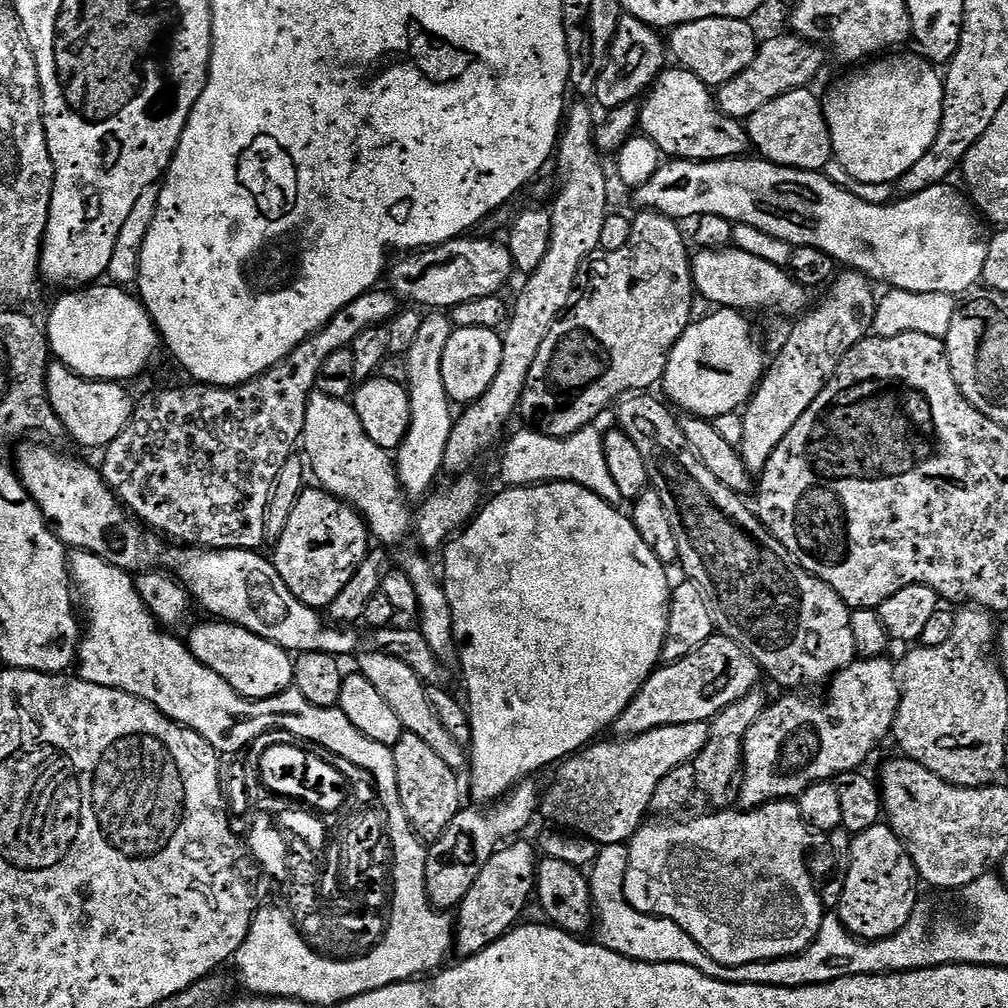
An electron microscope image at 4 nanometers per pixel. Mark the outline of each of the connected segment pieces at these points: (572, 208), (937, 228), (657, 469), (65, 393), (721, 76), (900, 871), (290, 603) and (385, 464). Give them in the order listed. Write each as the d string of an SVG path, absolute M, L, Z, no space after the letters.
M576 103L580 104L574 105L573 108L571 105L567 109L558 147L554 153L554 165L556 164L558 171L564 172L564 177L560 180L556 201L550 204L552 233L546 258L542 258L542 266L538 266L538 270L534 270L525 279L528 281L516 300L516 308L514 304L511 309L510 319L502 332L504 349L502 366L498 366L498 376L494 378L494 382L490 382L490 388L480 398L467 405L461 411L464 412L461 416L459 413L455 417L444 455L444 468L452 471L452 474L469 471L473 467L472 463L483 452L488 452L496 443L501 443L505 435L504 423L512 415L517 415L520 395L524 392L530 366L534 366L534 358L546 334L550 334L550 326L554 326L554 322L559 320L573 303L572 291L576 288L576 275L579 274L580 267L582 272L586 261L600 247L602 226L606 226L606 218L610 214L608 180L604 177L603 166L600 165L602 156L594 139L592 112L584 105L587 103Z
M643 134L629 137L629 140L617 152L616 159L618 159L616 168L619 178L628 186L641 186L636 192L637 205L635 207L649 212L661 212L664 216L668 216L671 220L677 222L685 222L684 220L688 219L691 221L693 218L701 216L717 216L718 218L726 218L733 221L737 225L745 224L746 227L757 228L758 231L765 232L766 235L773 236L776 240L785 240L786 243L792 244L791 246L822 250L831 260L835 260L837 265L854 272L860 272L877 285L888 284L884 286L898 292L946 293L951 296L959 296L958 294L970 289L975 283L978 284L983 277L986 254L988 253L988 234L985 234L982 228L983 223L979 220L979 217L974 215L967 195L959 187L956 189L950 186L951 183L948 182L932 184L918 194L900 198L900 201L897 199L895 202L886 204L871 204L869 200L863 200L862 197L855 196L847 187L839 188L830 177L824 176L828 174L825 174L823 171L804 172L801 168L784 168L780 164L771 164L769 160L763 158L755 158L756 160L748 160L749 158L737 158L735 160L673 159L671 162L664 162L668 164L664 164L658 169L660 160L662 161L662 153L654 145L654 142L651 142L648 136Z
M636 394L631 397L632 408L628 408L624 412L624 420L626 431L630 439L636 443L638 450L642 454L645 466L648 467L648 479L651 487L662 498L662 506L666 506L668 517L670 518L670 526L674 526L674 534L678 542L678 550L680 551L679 559L684 560L684 568L688 571L687 579L691 583L696 584L704 592L708 603L712 605L712 623L723 635L729 636L736 644L739 644L757 664L760 665L760 671L765 677L768 676L776 684L781 684L784 690L800 690L803 684L820 684L840 672L846 665L857 659L858 653L854 642L854 633L851 629L851 616L853 609L849 608L848 603L841 598L840 595L829 584L819 580L814 574L810 574L805 568L794 559L786 550L786 546L782 546L782 542L778 542L778 538L774 538L772 533L765 528L760 517L756 515L751 507L748 508L743 504L741 497L737 493L731 492L726 486L722 486L714 478L714 474L710 474L710 470L706 470L706 466L696 457L696 453L688 446L688 440L684 436L684 430L681 421L676 421L672 417L673 409L667 403L659 404L656 400L651 400L648 394Z
M59 362L48 365L48 401L60 420L60 427L69 432L84 448L103 450L126 430L134 418L134 399L124 392L125 385L111 380L87 380L71 372Z
M702 18L698 22L686 22L671 29L666 36L666 48L679 67L692 72L704 84L719 86L730 82L750 62L754 62L758 39L748 20L734 18Z
M881 822L851 837L850 859L838 915L844 929L861 940L881 940L902 930L917 911L916 867L904 843Z
M173 548L176 549L167 571L184 585L184 591L197 605L201 604L212 615L209 617L250 630L250 634L274 642L289 654L321 652L345 658L361 647L355 627L329 626L317 609L302 603L290 586L282 582L282 574L278 574L276 565L267 555L259 556L259 551L250 548Z
M313 391L306 406L302 456L316 475L323 491L356 509L368 526L368 531L384 544L400 544L414 524L414 512L408 509L409 497L400 487L400 478L389 449L379 448L366 434L355 408L347 399L328 397Z

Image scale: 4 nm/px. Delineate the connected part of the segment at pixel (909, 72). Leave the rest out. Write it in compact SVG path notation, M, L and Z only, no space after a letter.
M888 54L857 67L823 97L824 117L832 139L835 163L841 164L858 184L892 184L906 175L910 166L934 146L944 109L944 81L930 61L919 54Z

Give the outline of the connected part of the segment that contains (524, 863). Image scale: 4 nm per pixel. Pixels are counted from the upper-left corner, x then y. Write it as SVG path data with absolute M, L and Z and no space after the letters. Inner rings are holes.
M524 838L505 843L497 848L490 862L482 866L478 878L474 878L474 886L470 886L454 916L454 952L457 957L467 958L486 950L486 946L498 942L498 938L521 923L520 915L536 890L538 852L533 845L532 848Z

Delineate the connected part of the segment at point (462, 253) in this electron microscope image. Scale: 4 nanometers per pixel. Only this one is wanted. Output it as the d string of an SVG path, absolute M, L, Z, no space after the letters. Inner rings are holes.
M472 238L447 240L444 244L401 255L404 257L396 265L393 263L387 273L387 287L401 301L409 300L412 303L409 305L428 308L424 310L451 310L474 298L501 295L508 279L514 276L510 250L503 243L495 244L492 240L468 239Z

